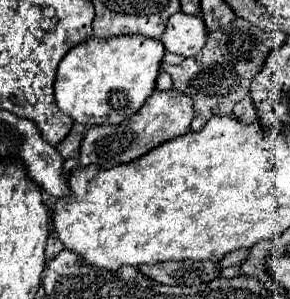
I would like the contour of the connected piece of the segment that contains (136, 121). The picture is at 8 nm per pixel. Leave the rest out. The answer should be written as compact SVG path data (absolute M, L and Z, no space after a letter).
M155 90L141 110L131 116L127 122L121 122L119 126L93 126L87 130L83 142L81 142L81 154L79 154L79 166L85 168L89 164L99 164L101 168L113 168L119 162L131 162L143 154L147 154L151 148L181 136L189 132L189 124L193 120L193 102L183 92L171 90Z

